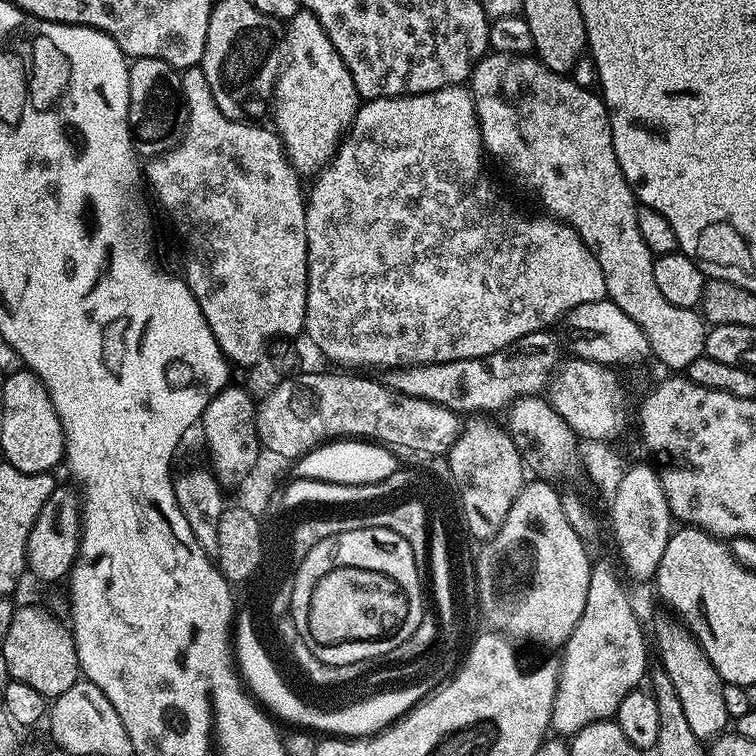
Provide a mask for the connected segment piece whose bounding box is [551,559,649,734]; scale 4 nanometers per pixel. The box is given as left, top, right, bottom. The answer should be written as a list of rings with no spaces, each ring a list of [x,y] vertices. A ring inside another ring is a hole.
[[[596,560],[590,574],[590,590],[586,594],[586,610],[578,618],[578,626],[562,645],[564,660],[559,661],[560,682],[554,706],[551,727],[574,734],[599,720],[613,719],[626,694],[632,692],[649,671],[648,644],[636,617],[636,608],[608,560]]]

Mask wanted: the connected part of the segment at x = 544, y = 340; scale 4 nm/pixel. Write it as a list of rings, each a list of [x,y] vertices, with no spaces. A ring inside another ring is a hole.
[[[545,330],[526,334],[515,346],[486,354],[482,358],[393,369],[387,373],[386,383],[395,392],[446,406],[457,414],[488,414],[484,412],[496,412],[499,408],[504,410],[523,396],[540,396],[543,388],[545,391],[551,385],[562,364],[560,344],[554,333]]]

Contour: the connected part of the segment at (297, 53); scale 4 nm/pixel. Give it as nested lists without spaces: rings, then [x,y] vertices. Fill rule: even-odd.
[[[301,11],[294,14],[294,18],[290,18],[286,22],[286,63],[283,65],[280,73],[280,79],[276,81],[276,95],[274,97],[274,116],[276,112],[275,131],[278,133],[280,141],[284,144],[284,150],[288,153],[288,161],[295,166],[296,171],[301,174],[315,174],[336,155],[337,147],[342,137],[347,133],[348,127],[352,125],[353,118],[356,117],[356,109],[360,107],[362,98],[358,94],[358,90],[354,86],[354,78],[350,78],[350,70],[346,70],[346,62],[342,62],[342,58],[338,54],[338,50],[334,50],[334,42],[330,42],[330,38],[326,38],[326,30],[322,30],[322,22],[318,22],[318,18],[314,18],[312,12]]]

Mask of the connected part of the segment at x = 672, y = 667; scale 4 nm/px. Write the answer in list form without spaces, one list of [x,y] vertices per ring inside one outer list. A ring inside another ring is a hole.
[[[660,624],[656,628],[656,644],[660,647],[662,671],[674,682],[678,690],[678,699],[682,701],[682,711],[686,714],[686,723],[701,742],[712,742],[729,727],[730,717],[726,714],[726,702],[722,702],[722,690],[725,683],[718,670],[706,658],[700,644],[683,627],[674,624]]]

